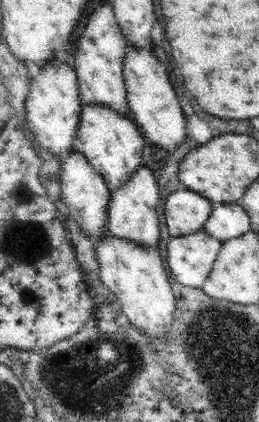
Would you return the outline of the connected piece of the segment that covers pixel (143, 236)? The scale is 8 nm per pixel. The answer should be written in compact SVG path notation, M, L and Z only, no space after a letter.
M139 167L135 173L125 179L125 183L121 187L111 191L109 203L107 203L108 231L115 237L158 249L157 201L159 201L159 189L155 183L155 175L151 173L151 169Z

